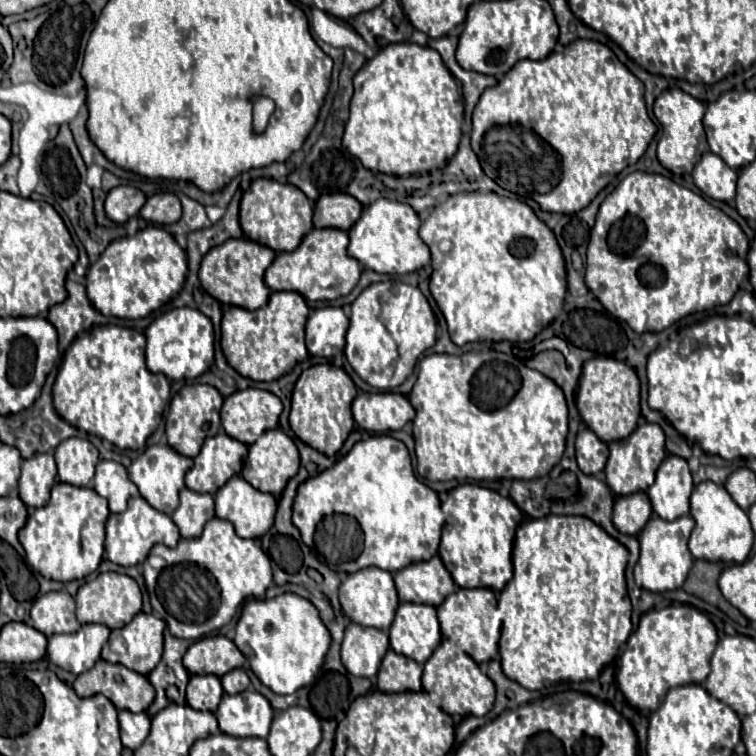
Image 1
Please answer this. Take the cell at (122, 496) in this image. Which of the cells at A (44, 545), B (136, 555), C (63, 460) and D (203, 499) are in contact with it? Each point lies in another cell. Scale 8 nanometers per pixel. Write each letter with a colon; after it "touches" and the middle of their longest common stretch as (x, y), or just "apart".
A: touches (102, 496)
B: touches (127, 505)
C: touches (94, 472)
D: apart

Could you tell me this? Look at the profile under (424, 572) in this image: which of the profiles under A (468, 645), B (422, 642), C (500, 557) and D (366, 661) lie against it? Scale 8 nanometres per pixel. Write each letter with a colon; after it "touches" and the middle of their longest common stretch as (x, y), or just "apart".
A: touches (446, 597)
B: touches (419, 602)
C: touches (448, 571)
D: apart

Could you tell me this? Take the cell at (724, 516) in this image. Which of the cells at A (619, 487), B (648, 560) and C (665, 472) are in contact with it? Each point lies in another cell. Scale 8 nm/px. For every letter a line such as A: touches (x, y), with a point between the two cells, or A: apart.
A: apart
B: touches (690, 535)
C: touches (689, 498)

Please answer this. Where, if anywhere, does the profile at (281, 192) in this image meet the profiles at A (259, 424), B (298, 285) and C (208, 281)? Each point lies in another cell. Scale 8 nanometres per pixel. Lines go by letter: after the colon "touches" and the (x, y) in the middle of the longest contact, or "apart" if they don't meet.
A: apart
B: touches (298, 245)
C: touches (261, 244)

